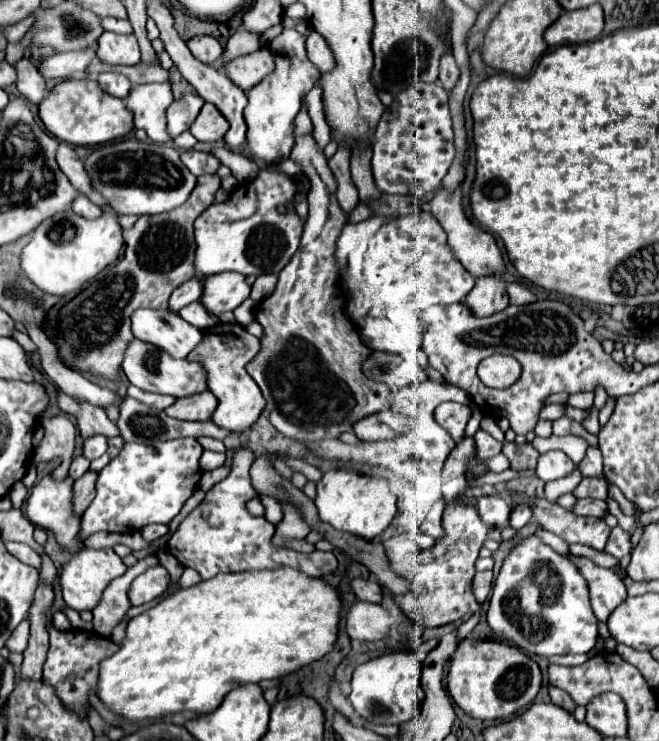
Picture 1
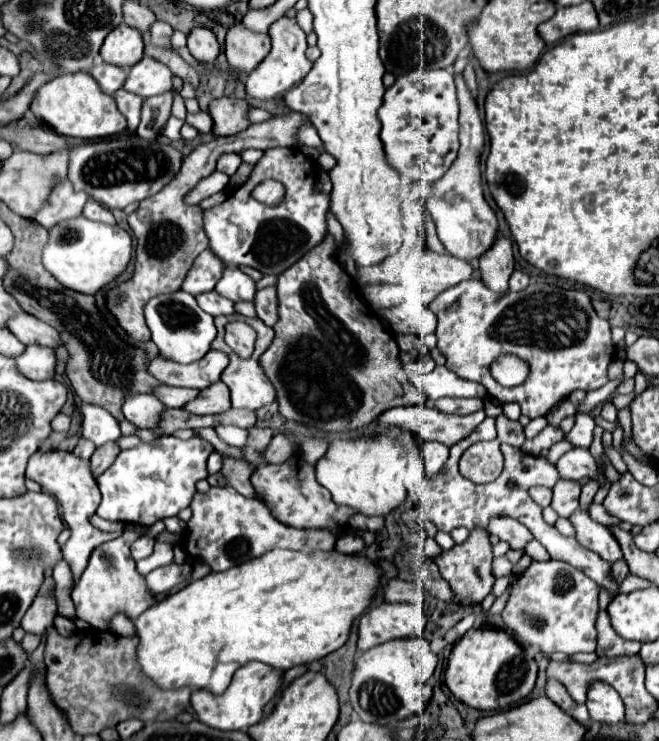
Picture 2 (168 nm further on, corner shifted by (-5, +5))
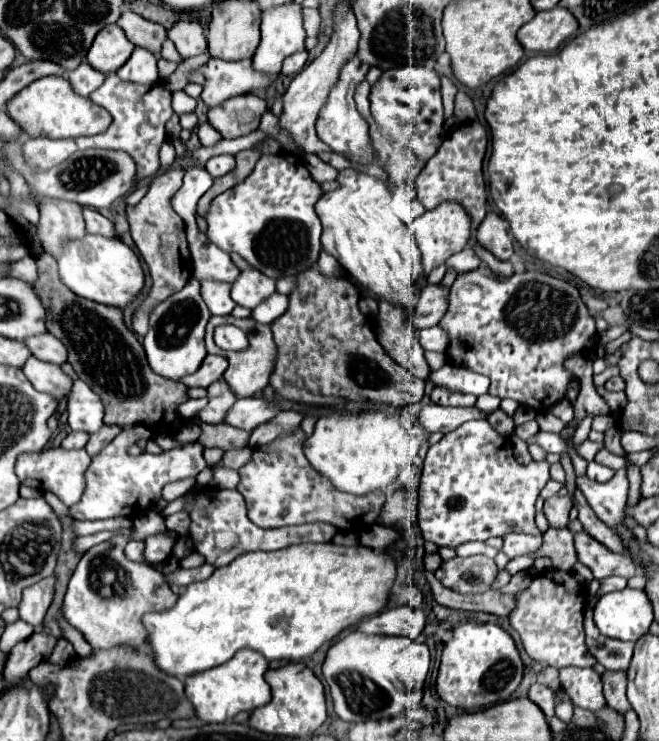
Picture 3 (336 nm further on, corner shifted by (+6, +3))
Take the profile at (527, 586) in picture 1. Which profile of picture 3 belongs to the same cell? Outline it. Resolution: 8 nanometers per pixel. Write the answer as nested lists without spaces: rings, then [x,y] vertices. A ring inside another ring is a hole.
[[[550,572],[536,576],[532,584],[518,594],[518,606],[510,614],[510,624],[518,630],[526,654],[542,664],[564,666],[594,666],[596,658],[586,654],[584,644],[584,588],[570,572]]]

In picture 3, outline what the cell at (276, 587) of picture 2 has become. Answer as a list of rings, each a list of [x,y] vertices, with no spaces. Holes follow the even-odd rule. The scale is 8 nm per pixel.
[[[306,542],[274,552],[248,552],[234,558],[228,566],[202,582],[186,586],[174,608],[144,616],[148,644],[160,670],[184,680],[190,674],[220,666],[236,650],[252,648],[266,660],[298,662],[314,654],[324,642],[336,638],[344,628],[386,608],[390,590],[396,582],[396,560],[388,554],[376,554],[368,546],[340,546],[332,542]]]

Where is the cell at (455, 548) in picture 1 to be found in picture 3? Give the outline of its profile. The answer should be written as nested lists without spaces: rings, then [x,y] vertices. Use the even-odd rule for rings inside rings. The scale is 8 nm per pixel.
[[[456,556],[452,560],[442,562],[442,566],[436,570],[436,578],[446,588],[452,588],[460,594],[482,594],[482,592],[488,592],[490,588],[500,590],[506,582],[510,582],[512,576],[508,570],[502,570],[498,574],[498,566],[492,558],[486,558],[486,556],[460,558],[460,556]]]

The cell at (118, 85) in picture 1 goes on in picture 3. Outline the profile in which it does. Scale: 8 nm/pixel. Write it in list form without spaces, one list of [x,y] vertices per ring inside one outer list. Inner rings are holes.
[[[80,64],[76,70],[68,74],[68,82],[72,84],[74,92],[80,96],[90,96],[104,82],[104,78],[106,76],[94,70],[90,64]]]

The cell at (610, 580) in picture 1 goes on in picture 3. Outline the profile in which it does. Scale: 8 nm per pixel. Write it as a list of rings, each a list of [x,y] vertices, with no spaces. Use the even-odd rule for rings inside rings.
[[[474,420],[458,426],[456,430],[448,432],[438,444],[430,446],[422,480],[420,480],[420,504],[418,504],[418,518],[420,530],[424,540],[430,540],[438,546],[456,548],[458,544],[470,540],[488,540],[492,536],[504,536],[512,532],[524,534],[542,534],[534,524],[534,502],[548,482],[548,462],[532,462],[522,466],[516,462],[512,452],[512,440],[500,436],[488,420]]]

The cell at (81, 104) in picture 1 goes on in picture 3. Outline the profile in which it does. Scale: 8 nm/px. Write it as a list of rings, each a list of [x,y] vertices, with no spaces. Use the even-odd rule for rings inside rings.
[[[64,76],[38,78],[20,94],[16,94],[16,98],[8,102],[6,110],[8,114],[12,114],[12,118],[16,118],[16,124],[28,136],[46,136],[46,138],[94,136],[104,132],[112,122],[110,114],[102,106],[96,106],[84,96],[78,96]]]

